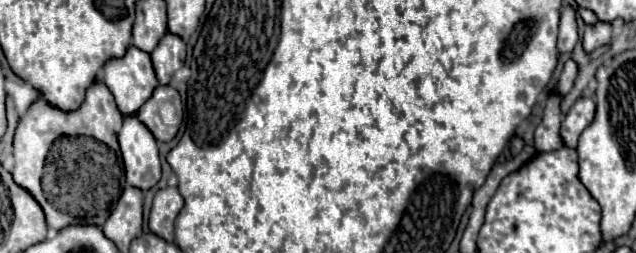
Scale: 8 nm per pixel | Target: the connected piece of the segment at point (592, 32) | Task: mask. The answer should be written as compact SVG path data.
M599 21L597 25L587 25L583 31L583 49L587 53L595 51L601 45L611 41L611 25L607 21Z

